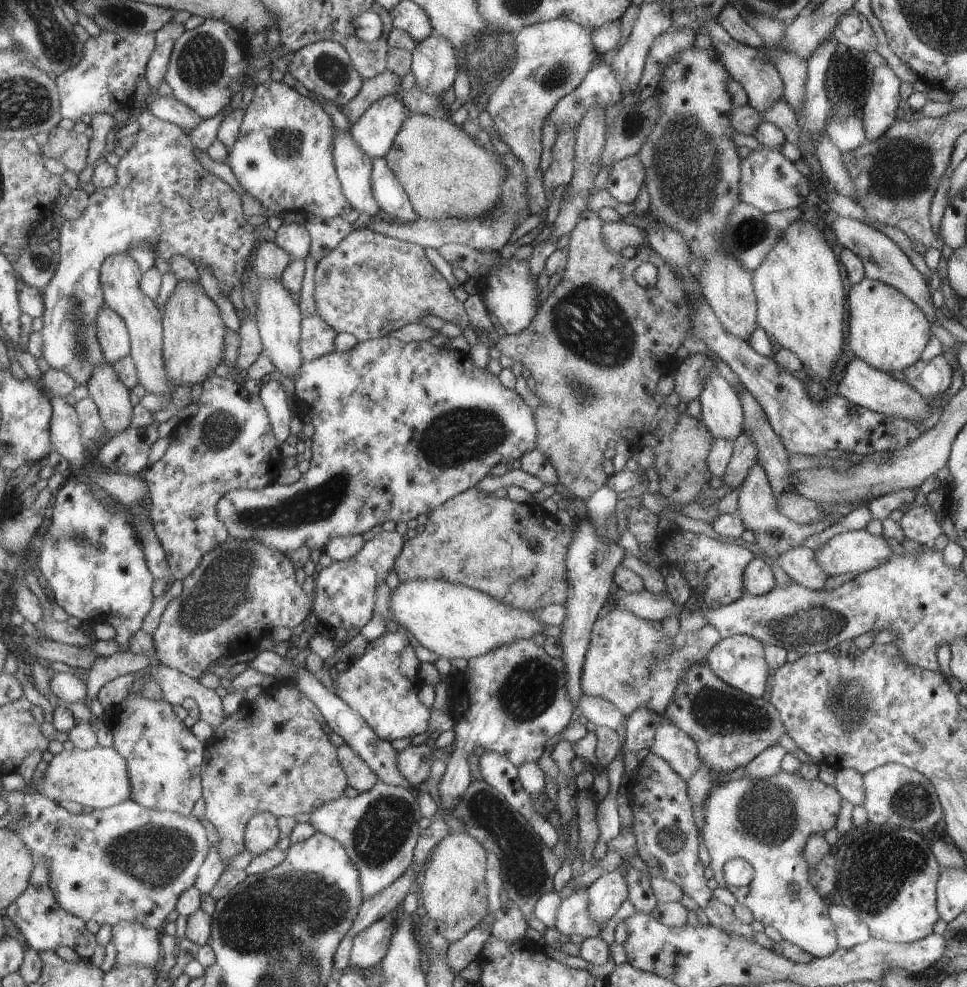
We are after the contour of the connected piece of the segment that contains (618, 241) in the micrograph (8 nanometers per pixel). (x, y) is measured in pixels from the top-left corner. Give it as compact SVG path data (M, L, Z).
M603 223L603 239L613 251L619 252L627 246L636 249L648 246L649 234L642 228L626 223Z

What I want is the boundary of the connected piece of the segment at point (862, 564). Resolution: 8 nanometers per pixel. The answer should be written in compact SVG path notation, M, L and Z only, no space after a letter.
M865 528L838 533L815 551L818 568L828 576L837 576L847 572L869 571L884 564L892 555L893 552L890 544L888 544L888 538L884 535L872 535Z

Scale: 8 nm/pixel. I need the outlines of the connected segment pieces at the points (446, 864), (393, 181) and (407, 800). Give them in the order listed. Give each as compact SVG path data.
M453 831L441 840L434 850L431 850L425 864L425 881L420 885L418 895L422 896L421 903L426 910L426 915L437 922L439 934L446 938L448 943L462 938L489 914L488 884L484 877L486 876L486 853L487 850L473 836Z
M374 157L372 164L373 195L380 208L391 218L400 218L403 223L415 221L418 216L409 201L409 196L406 194L403 184L390 170L385 157Z
M379 780L370 790L358 794L355 798L342 796L323 804L311 814L309 822L317 831L335 838L344 846L352 862L358 867L362 894L365 899L392 884L412 864L415 846L422 830L418 825L423 818L419 802L418 791L389 785Z

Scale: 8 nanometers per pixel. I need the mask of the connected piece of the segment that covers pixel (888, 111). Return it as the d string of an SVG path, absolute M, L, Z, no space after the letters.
M886 54L885 62L875 67L875 75L862 116L866 141L878 140L896 123L902 81L894 73L895 61Z

